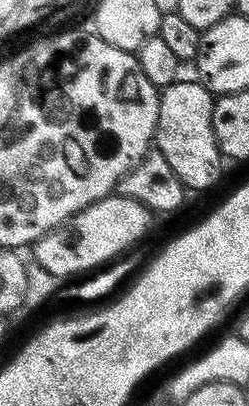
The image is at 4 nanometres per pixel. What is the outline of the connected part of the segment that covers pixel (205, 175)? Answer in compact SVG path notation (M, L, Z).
M180 80L162 87L159 95L159 111L155 125L154 145L169 160L169 168L177 172L184 187L191 190L207 190L223 174L225 159L217 148L213 136L213 104L210 90L198 80Z

